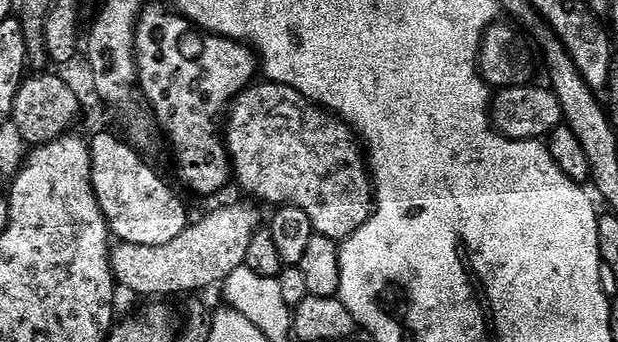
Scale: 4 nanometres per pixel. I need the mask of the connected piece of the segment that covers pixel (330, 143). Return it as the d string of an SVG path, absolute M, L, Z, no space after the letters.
M274 83L259 84L252 84L243 93L240 93L231 102L229 112L225 117L225 144L231 158L234 180L236 182L239 180L239 185L245 192L252 193L253 196L260 197L263 201L268 201L271 207L282 207L285 205L301 207L301 211L305 211L305 215L309 215L309 219L313 223L313 227L318 236L328 237L336 243L346 241L347 238L352 237L369 220L373 208L373 182L369 172L368 162L365 160L364 150L361 148L360 138L347 122L339 120L334 113L314 105L311 101L306 101L295 89Z

